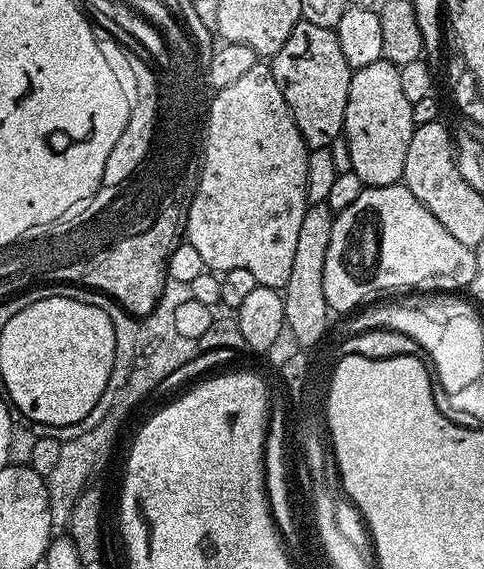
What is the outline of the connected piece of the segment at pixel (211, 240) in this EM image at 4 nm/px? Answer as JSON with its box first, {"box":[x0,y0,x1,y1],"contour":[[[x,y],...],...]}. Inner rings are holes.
{"box":[186,63,309,290],"contour":[[[267,63],[255,64],[246,75],[241,75],[241,79],[229,83],[229,87],[218,90],[212,96],[209,116],[211,120],[209,155],[219,151],[219,165],[223,167],[221,169],[221,179],[223,179],[223,211],[221,209],[201,209],[201,186],[198,185],[193,203],[187,209],[186,244],[197,247],[197,252],[201,255],[204,266],[208,270],[224,274],[231,269],[245,269],[253,274],[256,285],[264,285],[270,289],[282,290],[293,271],[293,254],[297,251],[297,234],[301,231],[301,219],[305,219],[305,211],[309,204],[307,192],[305,191],[305,171],[307,170],[309,147],[303,142],[301,131],[297,131],[297,123],[285,103],[285,95],[281,95],[281,87],[277,87],[277,79],[273,79],[273,71],[270,64]]]}

